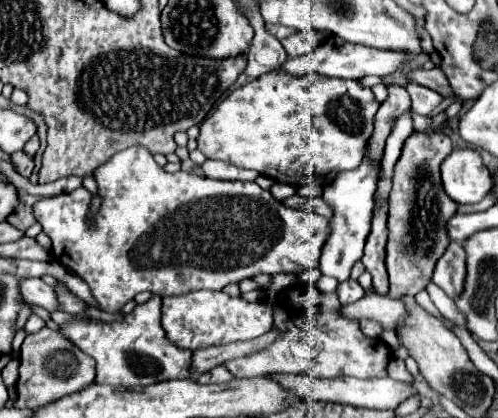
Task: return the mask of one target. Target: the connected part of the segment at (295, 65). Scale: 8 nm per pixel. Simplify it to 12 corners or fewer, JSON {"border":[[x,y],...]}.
{"border":[[331,37],[279,69],[301,77],[383,77],[411,53]]}

